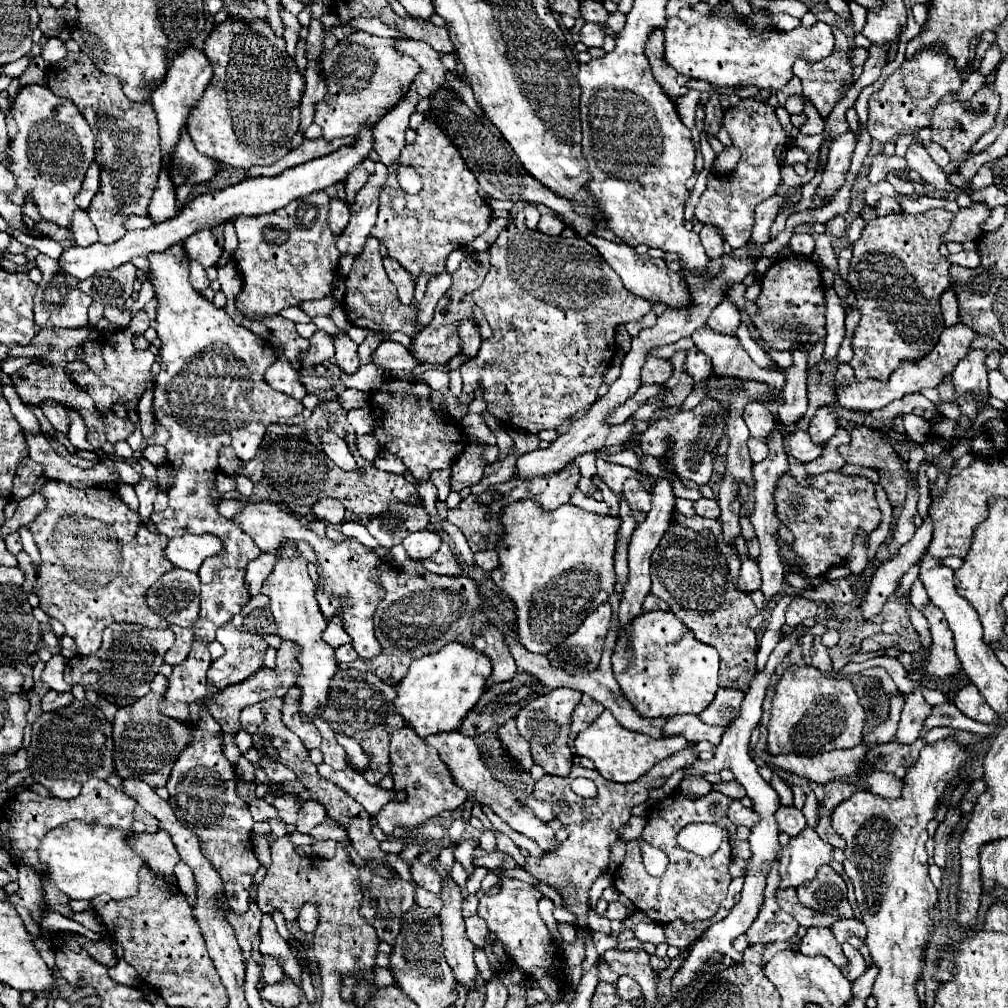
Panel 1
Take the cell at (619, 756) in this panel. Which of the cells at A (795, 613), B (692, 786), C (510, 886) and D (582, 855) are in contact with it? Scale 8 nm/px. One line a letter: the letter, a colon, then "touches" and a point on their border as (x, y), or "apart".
A: apart
B: apart
C: apart
D: touches (640, 775)

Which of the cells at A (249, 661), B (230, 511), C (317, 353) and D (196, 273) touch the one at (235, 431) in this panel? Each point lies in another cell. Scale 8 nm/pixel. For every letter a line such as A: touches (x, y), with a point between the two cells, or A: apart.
A: touches (218, 627)
B: touches (220, 513)
C: apart
D: touches (189, 280)

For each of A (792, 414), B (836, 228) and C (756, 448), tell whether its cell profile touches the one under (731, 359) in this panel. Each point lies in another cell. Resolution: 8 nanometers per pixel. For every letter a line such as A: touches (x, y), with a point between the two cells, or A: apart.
A: touches (784, 381)
B: apart
C: apart

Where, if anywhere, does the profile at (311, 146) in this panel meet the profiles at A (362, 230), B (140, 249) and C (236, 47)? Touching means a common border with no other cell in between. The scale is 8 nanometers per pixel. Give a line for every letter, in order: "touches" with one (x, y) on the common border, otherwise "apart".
A: apart
B: touches (301, 163)
C: touches (268, 165)

